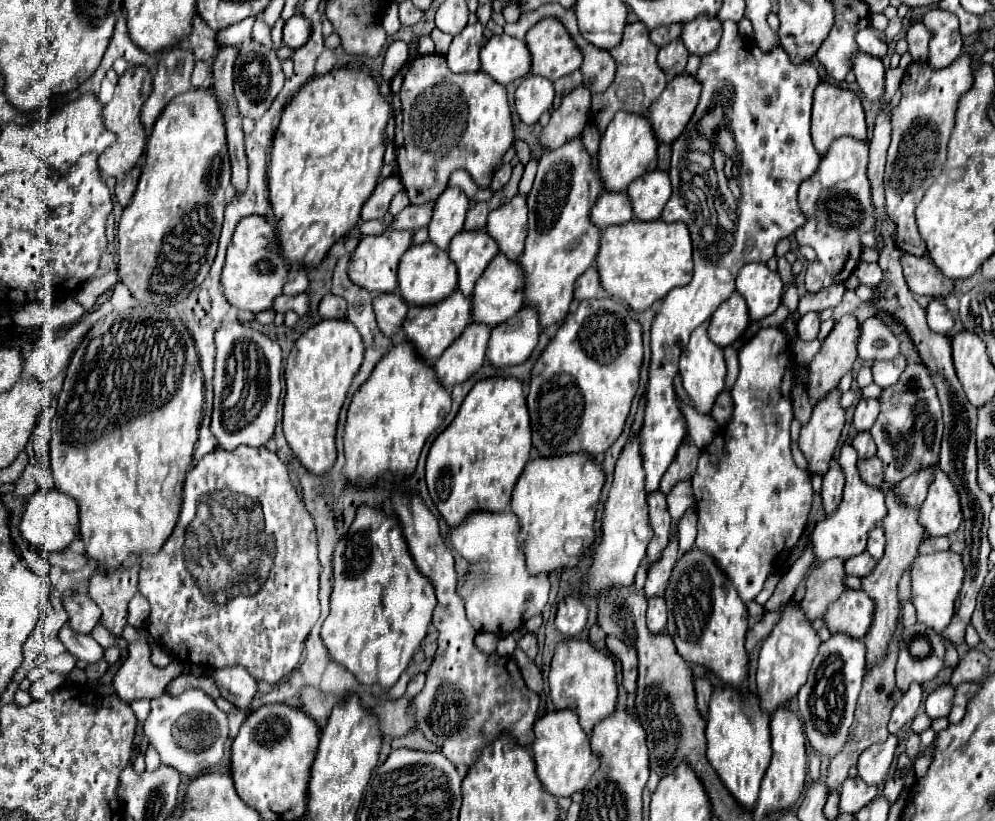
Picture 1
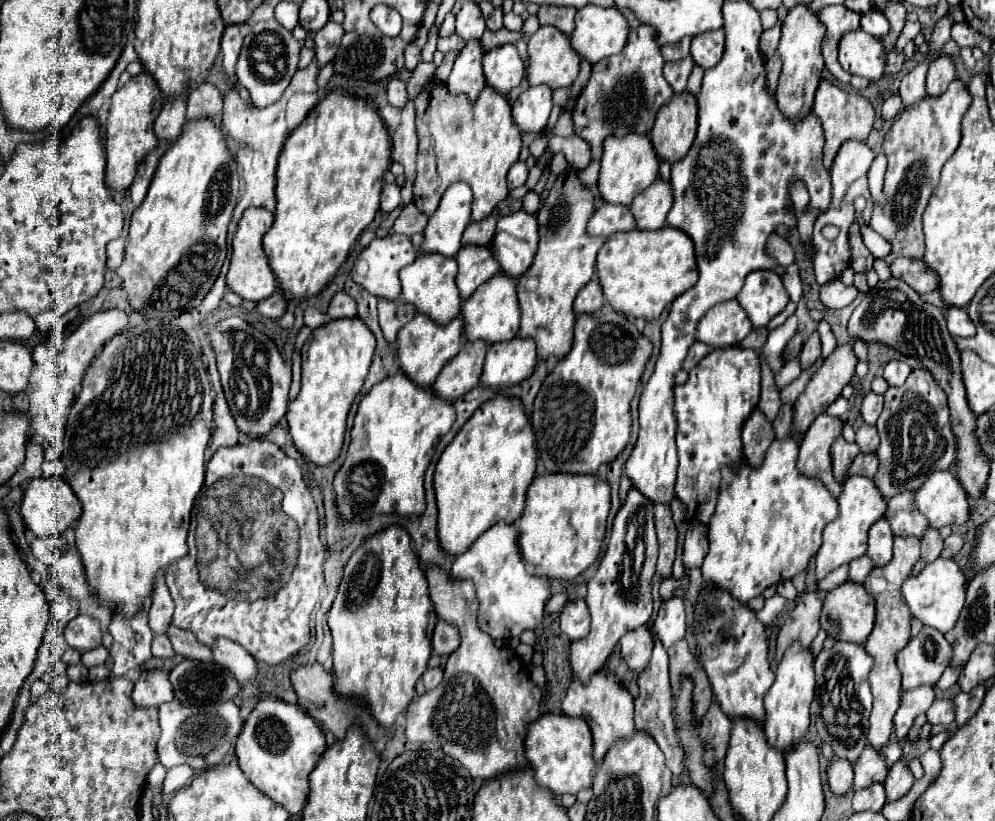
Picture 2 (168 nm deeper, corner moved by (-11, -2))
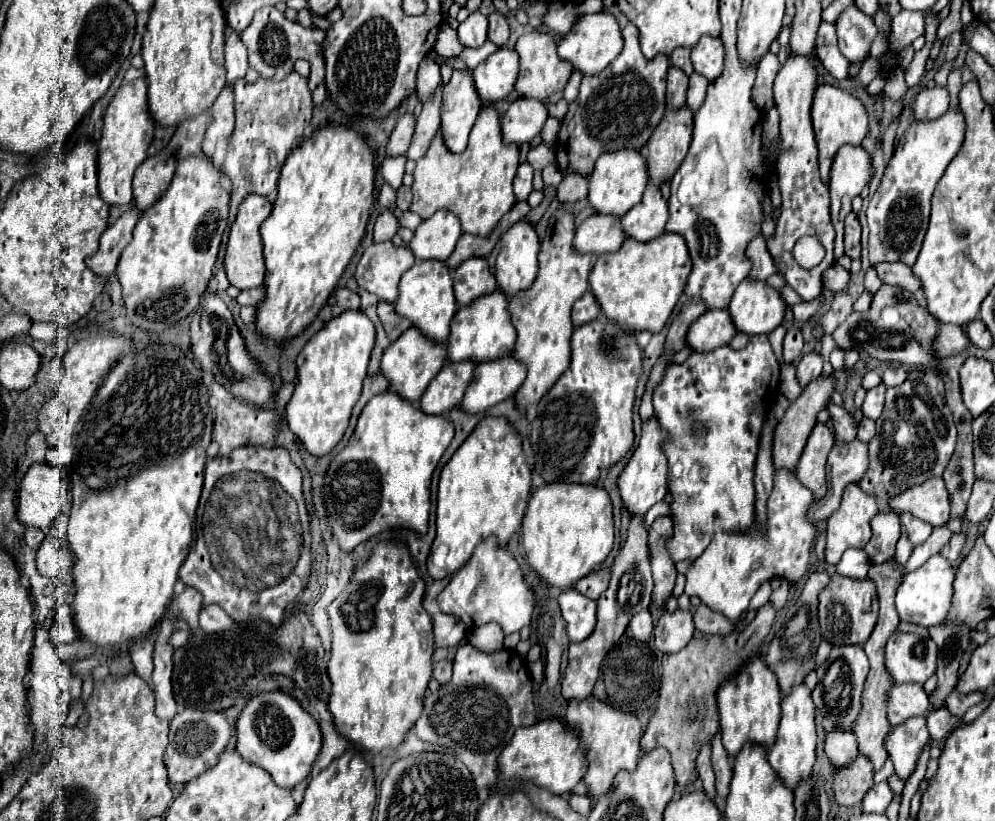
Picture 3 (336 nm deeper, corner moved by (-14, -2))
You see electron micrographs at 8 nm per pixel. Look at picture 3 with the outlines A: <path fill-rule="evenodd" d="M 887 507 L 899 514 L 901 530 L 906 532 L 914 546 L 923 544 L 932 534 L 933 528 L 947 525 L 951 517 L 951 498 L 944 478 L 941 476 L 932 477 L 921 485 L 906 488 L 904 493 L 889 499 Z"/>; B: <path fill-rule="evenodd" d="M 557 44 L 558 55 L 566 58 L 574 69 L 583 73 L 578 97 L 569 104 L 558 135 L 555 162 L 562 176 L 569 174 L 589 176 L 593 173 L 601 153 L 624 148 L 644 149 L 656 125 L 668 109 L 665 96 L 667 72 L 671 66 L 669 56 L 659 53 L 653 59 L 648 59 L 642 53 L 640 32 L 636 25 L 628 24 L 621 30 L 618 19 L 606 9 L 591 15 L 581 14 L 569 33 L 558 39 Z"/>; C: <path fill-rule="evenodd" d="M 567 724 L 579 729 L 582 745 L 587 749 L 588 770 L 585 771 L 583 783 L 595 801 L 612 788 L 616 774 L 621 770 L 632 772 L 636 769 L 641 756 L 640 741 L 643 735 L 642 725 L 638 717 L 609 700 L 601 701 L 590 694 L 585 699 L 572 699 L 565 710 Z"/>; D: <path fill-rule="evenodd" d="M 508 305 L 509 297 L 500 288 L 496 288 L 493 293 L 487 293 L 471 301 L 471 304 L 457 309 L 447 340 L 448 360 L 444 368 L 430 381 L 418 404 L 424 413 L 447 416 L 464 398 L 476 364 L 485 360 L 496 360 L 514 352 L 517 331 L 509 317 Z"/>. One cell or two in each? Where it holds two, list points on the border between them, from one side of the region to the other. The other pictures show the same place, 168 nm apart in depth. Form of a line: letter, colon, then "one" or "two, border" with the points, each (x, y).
A: two, border (898, 513), (903, 511), (909, 512), (928, 522), (933, 527)
B: two, border (622, 30), (623, 45), (621, 51), (606, 67), (597, 73), (583, 76)
C: one
D: two, border (448, 360), (471, 359), (477, 363)

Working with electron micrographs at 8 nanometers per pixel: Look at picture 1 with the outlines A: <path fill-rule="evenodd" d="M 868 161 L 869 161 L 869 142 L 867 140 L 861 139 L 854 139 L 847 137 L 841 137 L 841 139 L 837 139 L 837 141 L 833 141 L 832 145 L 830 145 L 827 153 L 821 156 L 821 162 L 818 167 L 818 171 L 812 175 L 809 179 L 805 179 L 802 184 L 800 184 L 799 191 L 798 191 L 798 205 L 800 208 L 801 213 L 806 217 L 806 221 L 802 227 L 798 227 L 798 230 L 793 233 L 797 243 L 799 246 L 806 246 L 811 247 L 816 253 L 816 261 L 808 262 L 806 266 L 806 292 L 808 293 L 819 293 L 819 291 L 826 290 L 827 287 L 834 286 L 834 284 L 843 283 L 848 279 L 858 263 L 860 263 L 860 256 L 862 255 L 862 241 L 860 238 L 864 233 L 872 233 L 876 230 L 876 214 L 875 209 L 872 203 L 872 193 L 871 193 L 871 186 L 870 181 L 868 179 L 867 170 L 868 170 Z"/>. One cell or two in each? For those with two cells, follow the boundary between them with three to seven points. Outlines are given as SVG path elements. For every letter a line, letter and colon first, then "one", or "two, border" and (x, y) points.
A: one

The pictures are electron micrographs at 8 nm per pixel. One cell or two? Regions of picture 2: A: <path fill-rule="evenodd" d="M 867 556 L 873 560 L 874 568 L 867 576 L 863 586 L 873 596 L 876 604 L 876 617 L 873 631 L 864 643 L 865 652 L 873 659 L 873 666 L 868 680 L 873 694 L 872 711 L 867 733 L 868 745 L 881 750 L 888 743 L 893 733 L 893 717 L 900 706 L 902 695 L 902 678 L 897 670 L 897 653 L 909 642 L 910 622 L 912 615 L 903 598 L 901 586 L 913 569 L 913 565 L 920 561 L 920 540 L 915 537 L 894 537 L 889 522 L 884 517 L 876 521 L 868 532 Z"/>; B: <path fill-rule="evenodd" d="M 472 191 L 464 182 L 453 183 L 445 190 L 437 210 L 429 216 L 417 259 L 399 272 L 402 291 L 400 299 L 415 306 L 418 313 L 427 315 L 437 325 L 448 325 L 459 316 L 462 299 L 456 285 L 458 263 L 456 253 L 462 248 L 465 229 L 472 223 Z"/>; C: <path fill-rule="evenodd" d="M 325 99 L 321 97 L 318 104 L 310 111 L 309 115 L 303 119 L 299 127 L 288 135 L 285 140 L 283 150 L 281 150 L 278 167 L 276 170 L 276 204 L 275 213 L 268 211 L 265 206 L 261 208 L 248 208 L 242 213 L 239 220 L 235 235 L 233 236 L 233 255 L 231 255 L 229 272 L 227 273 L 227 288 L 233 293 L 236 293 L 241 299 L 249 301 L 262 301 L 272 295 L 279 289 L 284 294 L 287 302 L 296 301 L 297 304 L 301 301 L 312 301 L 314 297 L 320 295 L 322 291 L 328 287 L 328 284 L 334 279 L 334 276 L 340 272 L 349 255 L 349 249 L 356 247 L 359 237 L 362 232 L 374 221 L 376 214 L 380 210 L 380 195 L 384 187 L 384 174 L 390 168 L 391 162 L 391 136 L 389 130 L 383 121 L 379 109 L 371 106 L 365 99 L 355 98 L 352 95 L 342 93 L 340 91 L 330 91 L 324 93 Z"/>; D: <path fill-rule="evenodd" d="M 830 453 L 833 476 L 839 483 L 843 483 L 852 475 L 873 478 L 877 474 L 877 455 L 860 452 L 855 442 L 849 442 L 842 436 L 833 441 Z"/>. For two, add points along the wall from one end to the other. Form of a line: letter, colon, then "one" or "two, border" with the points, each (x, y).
A: two, border (894, 537), (892, 557), (882, 566), (874, 568)
B: two, border (419, 253), (438, 252), (443, 256), (454, 257)
C: two, border (274, 214), (273, 220), (262, 235), (261, 241), (268, 267), (275, 277), (278, 288)
D: two, border (859, 451), (848, 464), (845, 471), (846, 477)

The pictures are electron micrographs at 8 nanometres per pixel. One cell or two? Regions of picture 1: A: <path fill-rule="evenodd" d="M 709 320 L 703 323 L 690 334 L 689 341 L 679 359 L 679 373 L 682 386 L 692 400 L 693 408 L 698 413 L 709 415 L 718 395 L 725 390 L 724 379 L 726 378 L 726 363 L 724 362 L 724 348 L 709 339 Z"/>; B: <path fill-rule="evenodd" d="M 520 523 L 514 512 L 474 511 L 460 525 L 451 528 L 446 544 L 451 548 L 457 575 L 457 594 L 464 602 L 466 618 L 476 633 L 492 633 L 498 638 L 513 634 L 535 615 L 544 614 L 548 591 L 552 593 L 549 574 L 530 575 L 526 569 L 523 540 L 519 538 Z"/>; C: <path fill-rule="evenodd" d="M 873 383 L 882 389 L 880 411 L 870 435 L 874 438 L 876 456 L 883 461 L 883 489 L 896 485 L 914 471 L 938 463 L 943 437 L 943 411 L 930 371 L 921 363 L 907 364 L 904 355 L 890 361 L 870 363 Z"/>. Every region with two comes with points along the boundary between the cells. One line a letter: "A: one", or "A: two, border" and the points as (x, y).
A: one
B: one
C: two, border (907, 364), (897, 381), (882, 390)

